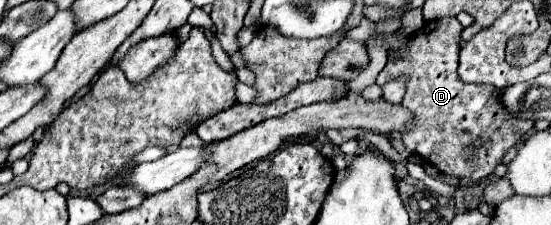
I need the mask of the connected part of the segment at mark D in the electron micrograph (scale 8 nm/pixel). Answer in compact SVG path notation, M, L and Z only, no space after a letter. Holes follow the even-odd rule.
M444 18L436 22L426 22L416 34L404 60L390 58L386 68L380 72L376 84L384 86L396 76L408 74L408 90L402 106L412 110L416 120L402 134L404 146L410 154L418 154L436 166L446 176L456 176L460 180L486 178L508 152L530 128L532 120L522 120L512 116L500 104L500 90L492 84L488 88L468 88L458 76L458 52L460 52L462 24L456 18ZM466 148L474 148L474 156L466 158Z

